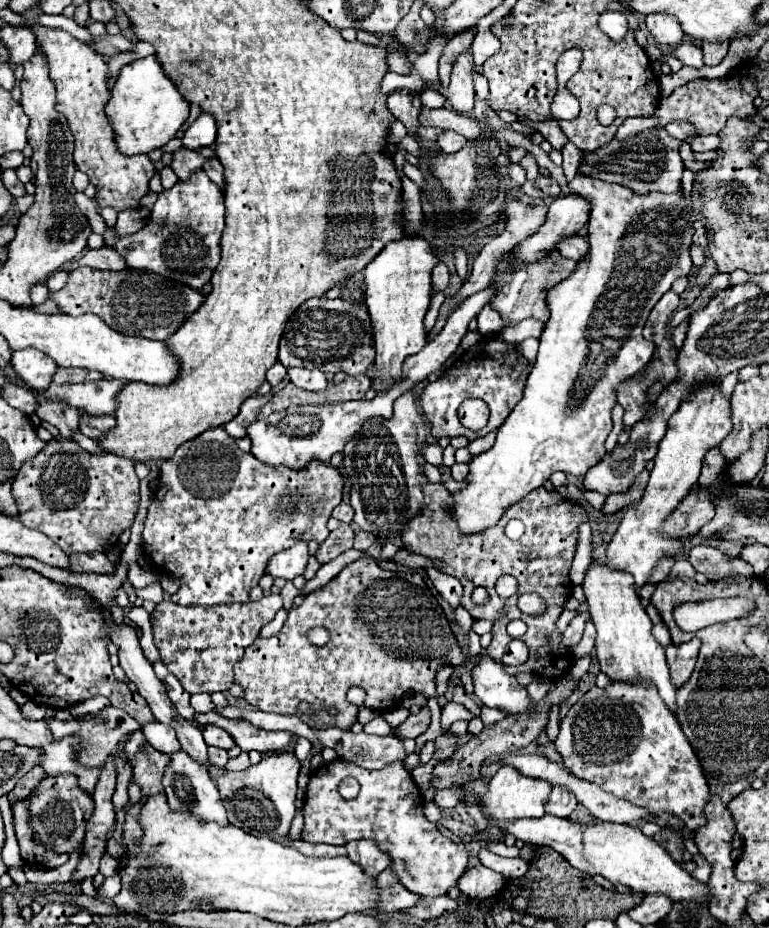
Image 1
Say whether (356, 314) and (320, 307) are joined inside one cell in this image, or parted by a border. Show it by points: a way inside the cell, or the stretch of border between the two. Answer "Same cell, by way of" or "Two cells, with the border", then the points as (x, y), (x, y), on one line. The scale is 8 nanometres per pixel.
Same cell, by way of (340, 307)

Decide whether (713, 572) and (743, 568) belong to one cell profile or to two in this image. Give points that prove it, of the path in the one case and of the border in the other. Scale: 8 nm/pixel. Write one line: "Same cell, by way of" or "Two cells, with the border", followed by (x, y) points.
Same cell, by way of (728, 569)

